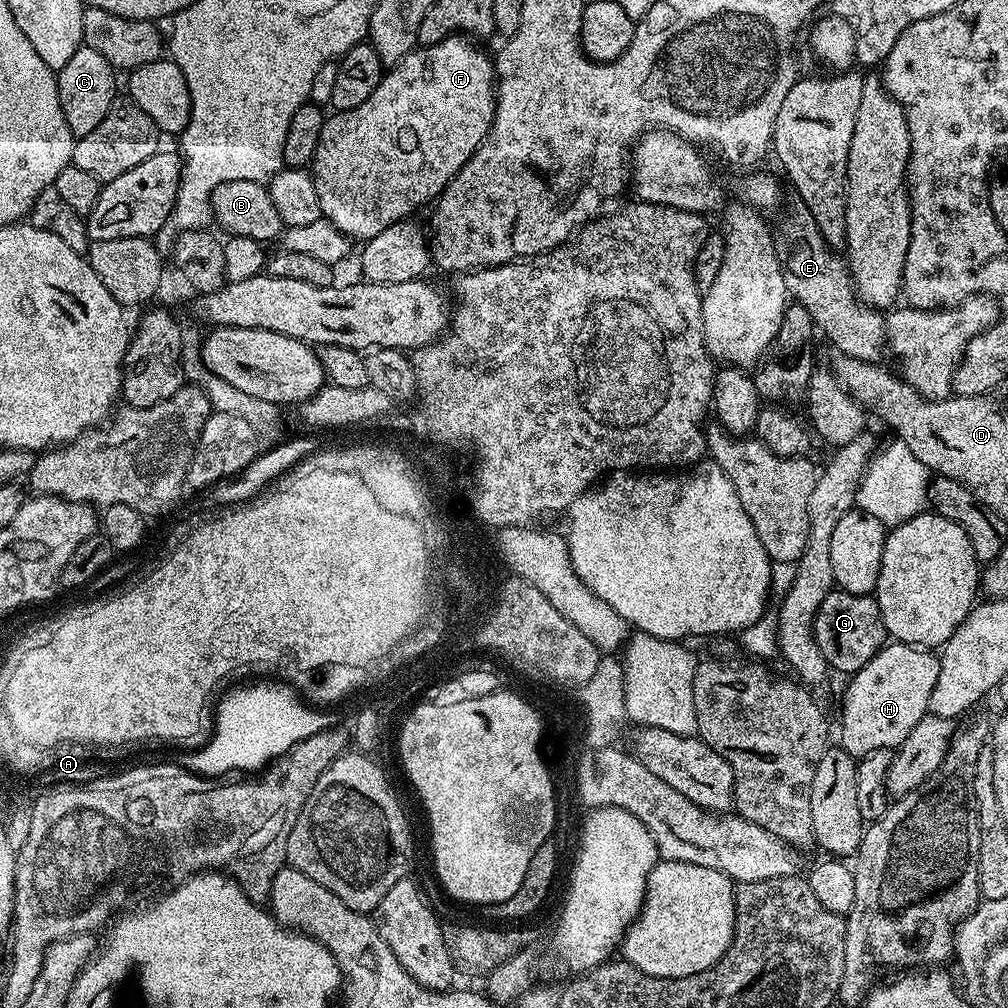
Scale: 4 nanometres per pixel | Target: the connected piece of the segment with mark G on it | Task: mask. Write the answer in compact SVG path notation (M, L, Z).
M833 590L829 596L822 598L822 606L818 606L816 617L812 619L812 634L829 669L833 673L845 674L862 670L862 666L866 666L866 662L870 662L874 654L884 649L889 639L886 626L882 622L882 610L878 610L875 595L859 596L839 590Z

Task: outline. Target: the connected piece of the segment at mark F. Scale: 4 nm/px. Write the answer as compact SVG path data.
M457 34L448 36L434 46L413 48L410 54L406 54L406 58L402 58L402 62L391 65L385 71L384 76L378 82L378 90L374 90L374 94L370 94L370 98L366 98L366 102L362 102L362 106L354 106L354 110L336 112L325 119L321 136L318 138L317 152L310 163L310 171L314 186L318 190L321 217L329 220L338 230L342 230L342 234L346 234L353 241L366 242L370 238L382 234L382 230L386 230L392 224L409 219L415 208L420 208L423 204L428 203L431 205L443 192L444 187L458 174L458 170L462 170L462 166L466 166L466 162L478 150L478 146L484 141L490 130L492 119L496 113L496 78L493 57L487 56L482 49L475 48L472 44L475 43L471 39Z

